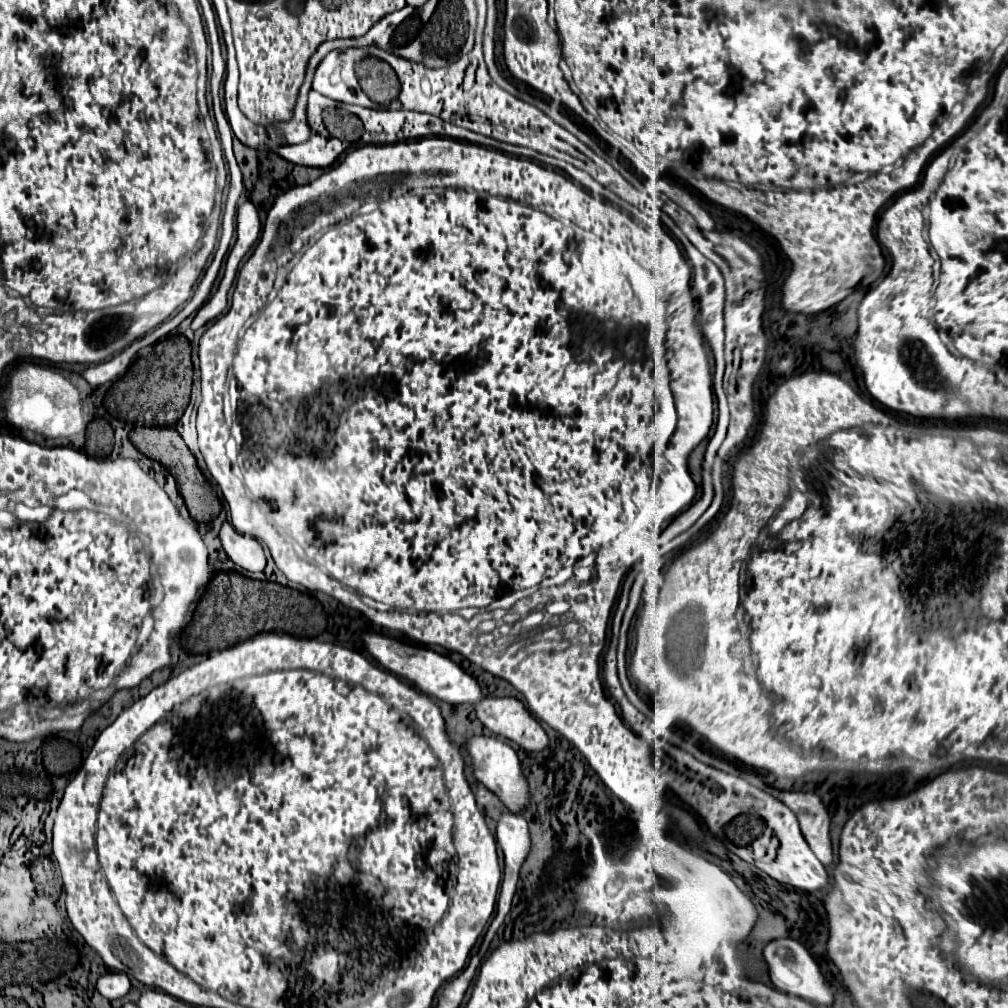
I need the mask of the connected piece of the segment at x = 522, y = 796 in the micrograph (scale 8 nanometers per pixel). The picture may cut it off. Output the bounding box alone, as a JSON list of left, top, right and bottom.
[464,736,528,812]

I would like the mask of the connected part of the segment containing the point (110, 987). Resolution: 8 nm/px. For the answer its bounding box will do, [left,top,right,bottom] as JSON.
[96,972,130,1000]

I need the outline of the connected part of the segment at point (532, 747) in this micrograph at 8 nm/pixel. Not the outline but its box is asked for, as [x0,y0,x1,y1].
[476,698,548,752]

